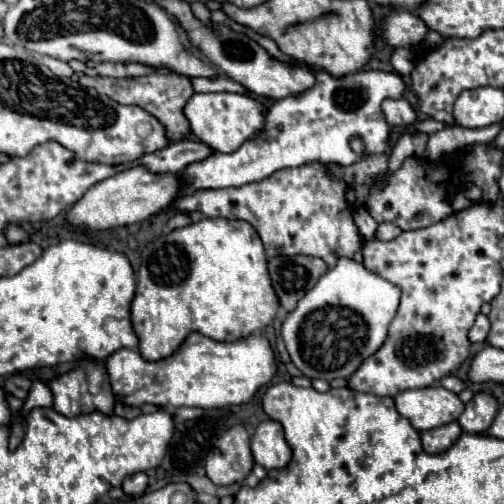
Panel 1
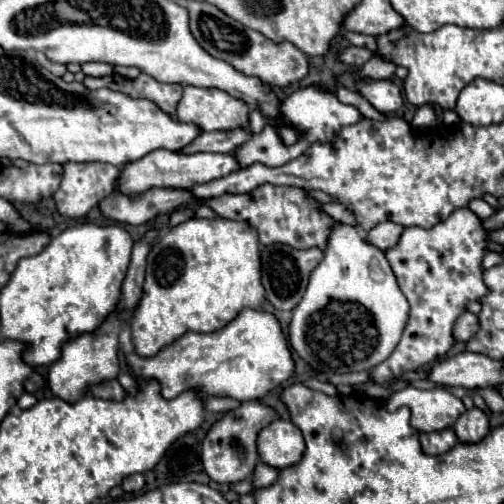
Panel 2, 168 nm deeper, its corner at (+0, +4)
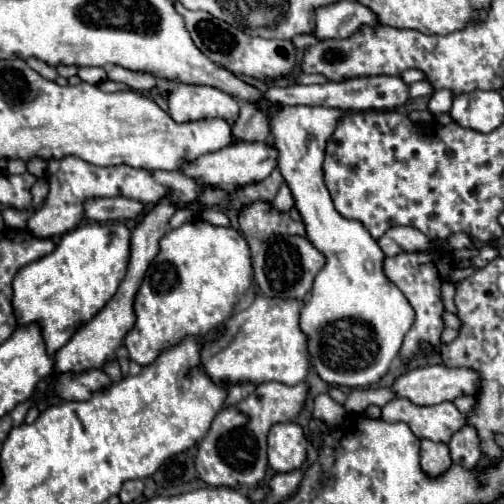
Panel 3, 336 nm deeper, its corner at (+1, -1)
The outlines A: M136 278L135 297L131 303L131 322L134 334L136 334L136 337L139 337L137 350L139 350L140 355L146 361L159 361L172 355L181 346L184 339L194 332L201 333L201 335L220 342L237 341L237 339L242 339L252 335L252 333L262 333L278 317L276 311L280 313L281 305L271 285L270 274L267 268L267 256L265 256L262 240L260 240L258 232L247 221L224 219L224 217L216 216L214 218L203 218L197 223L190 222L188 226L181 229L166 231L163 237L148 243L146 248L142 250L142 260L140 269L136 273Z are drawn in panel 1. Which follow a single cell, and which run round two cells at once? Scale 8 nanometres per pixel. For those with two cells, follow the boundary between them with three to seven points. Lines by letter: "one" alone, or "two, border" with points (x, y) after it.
A: one

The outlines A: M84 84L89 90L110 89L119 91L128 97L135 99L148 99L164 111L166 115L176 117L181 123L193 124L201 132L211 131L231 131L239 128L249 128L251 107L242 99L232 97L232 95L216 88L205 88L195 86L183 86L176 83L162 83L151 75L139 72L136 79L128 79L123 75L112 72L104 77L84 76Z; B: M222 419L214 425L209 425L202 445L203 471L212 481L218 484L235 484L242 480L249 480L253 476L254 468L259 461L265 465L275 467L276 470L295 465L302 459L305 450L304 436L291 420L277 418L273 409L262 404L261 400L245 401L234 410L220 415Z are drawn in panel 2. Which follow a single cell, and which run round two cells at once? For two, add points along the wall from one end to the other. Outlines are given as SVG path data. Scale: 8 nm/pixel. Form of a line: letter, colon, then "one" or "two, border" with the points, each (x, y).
A: two, border (183, 86), (181, 96), (176, 105), (175, 116)
B: two, border (276, 417), (257, 433), (256, 449), (260, 460)

